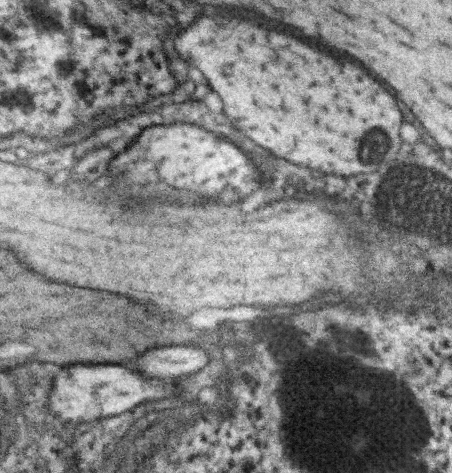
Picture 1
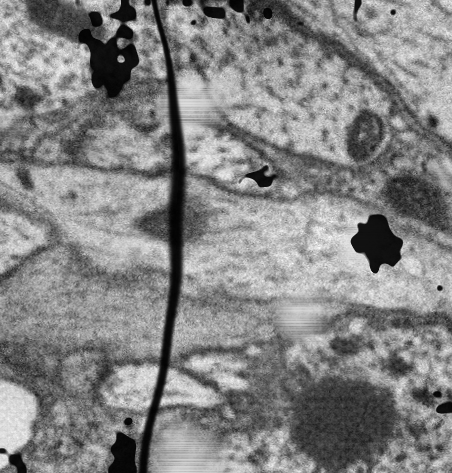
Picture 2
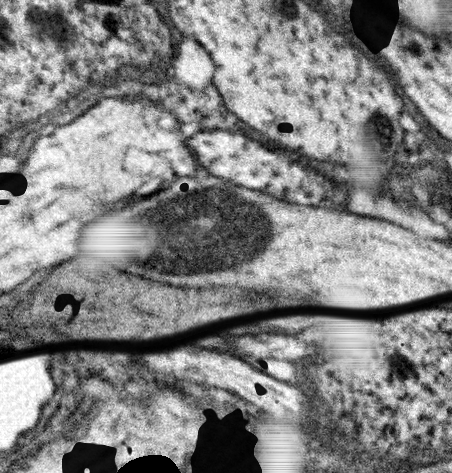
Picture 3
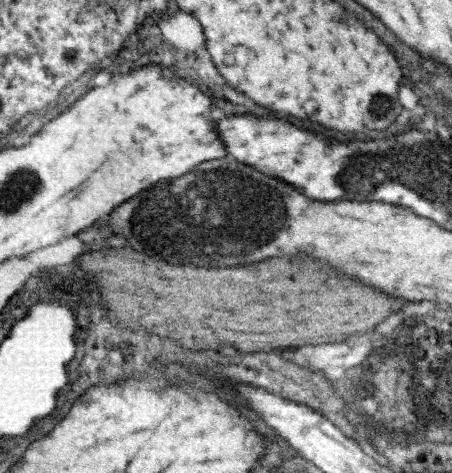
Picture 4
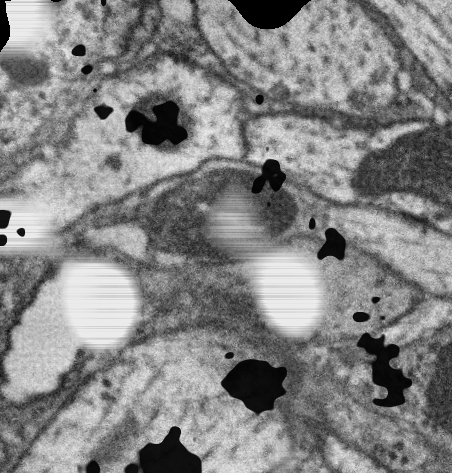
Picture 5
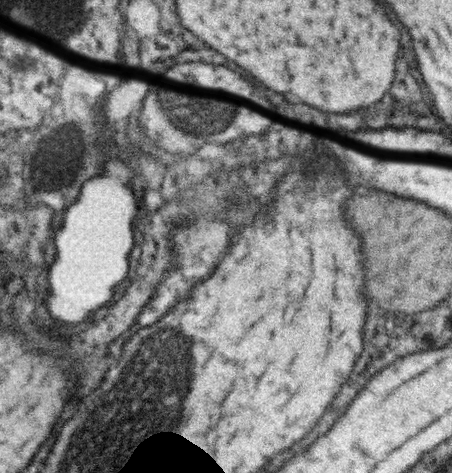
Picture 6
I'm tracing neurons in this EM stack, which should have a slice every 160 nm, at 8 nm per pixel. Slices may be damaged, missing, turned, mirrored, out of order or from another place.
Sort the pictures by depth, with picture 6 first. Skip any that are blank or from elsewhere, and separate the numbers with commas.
6, 5, 4, 3, 2, 1

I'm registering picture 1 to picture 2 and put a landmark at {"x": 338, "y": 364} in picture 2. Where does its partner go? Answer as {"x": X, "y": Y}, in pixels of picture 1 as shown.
{"x": 349, "y": 364}

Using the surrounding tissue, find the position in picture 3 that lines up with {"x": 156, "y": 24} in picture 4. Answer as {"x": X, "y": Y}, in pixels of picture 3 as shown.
{"x": 157, "y": 32}

